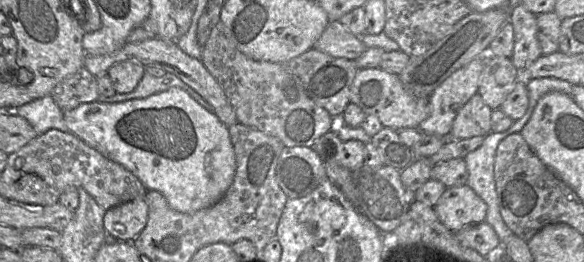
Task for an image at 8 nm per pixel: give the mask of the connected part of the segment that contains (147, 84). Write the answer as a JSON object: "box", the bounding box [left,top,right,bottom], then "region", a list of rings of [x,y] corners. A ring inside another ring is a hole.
{"box":[96,71,214,112],"region":[[[145,71],[143,78],[137,85],[136,89],[130,93],[118,94],[116,93],[112,97],[99,96],[96,102],[100,103],[119,103],[125,102],[133,99],[144,99],[156,93],[164,92],[172,87],[178,87],[186,91],[196,102],[198,102],[202,107],[204,107],[209,112],[214,112],[213,107],[206,101],[203,102],[196,94],[193,92],[187,84],[185,84],[181,79],[176,77],[174,74],[166,73],[162,77],[155,77]]]}

